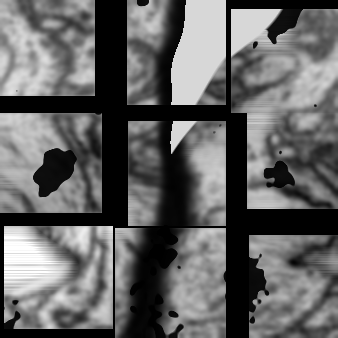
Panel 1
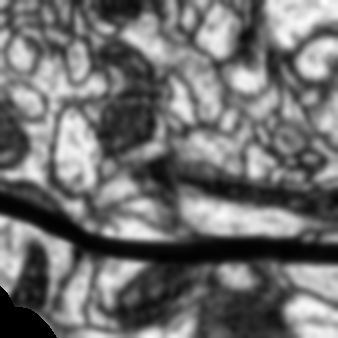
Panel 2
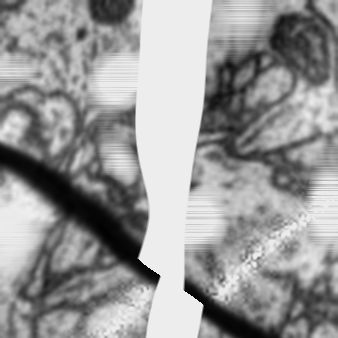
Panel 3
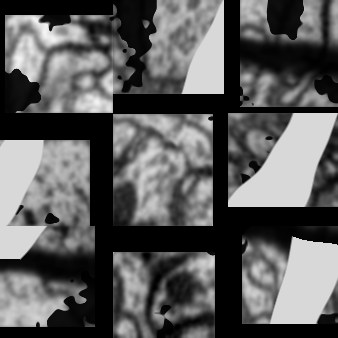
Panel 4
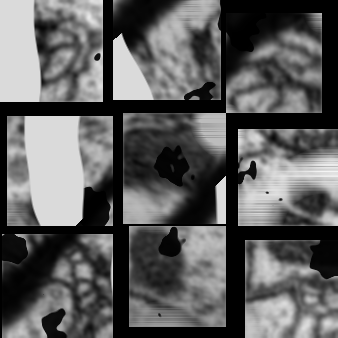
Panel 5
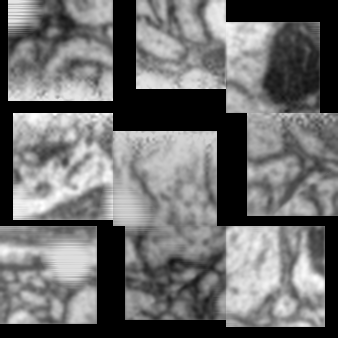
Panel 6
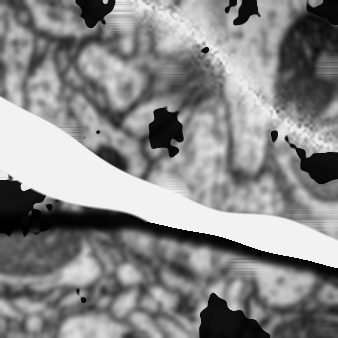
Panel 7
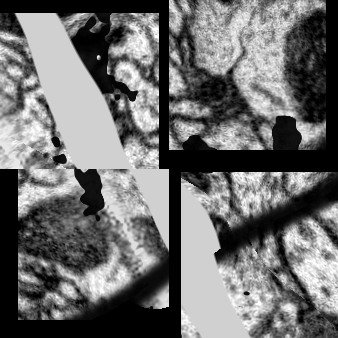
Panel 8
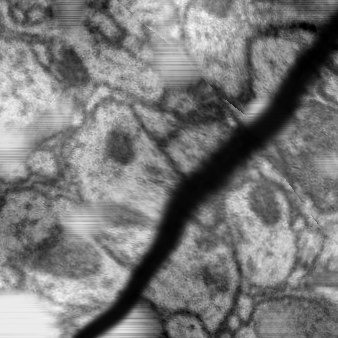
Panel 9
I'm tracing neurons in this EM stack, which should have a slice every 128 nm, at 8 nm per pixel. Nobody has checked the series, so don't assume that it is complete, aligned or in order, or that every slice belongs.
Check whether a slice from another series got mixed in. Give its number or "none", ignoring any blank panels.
2

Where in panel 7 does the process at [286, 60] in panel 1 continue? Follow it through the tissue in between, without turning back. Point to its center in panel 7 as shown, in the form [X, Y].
[124, 91]

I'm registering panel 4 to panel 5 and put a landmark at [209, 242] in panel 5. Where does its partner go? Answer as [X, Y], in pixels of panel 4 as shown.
[41, 196]

